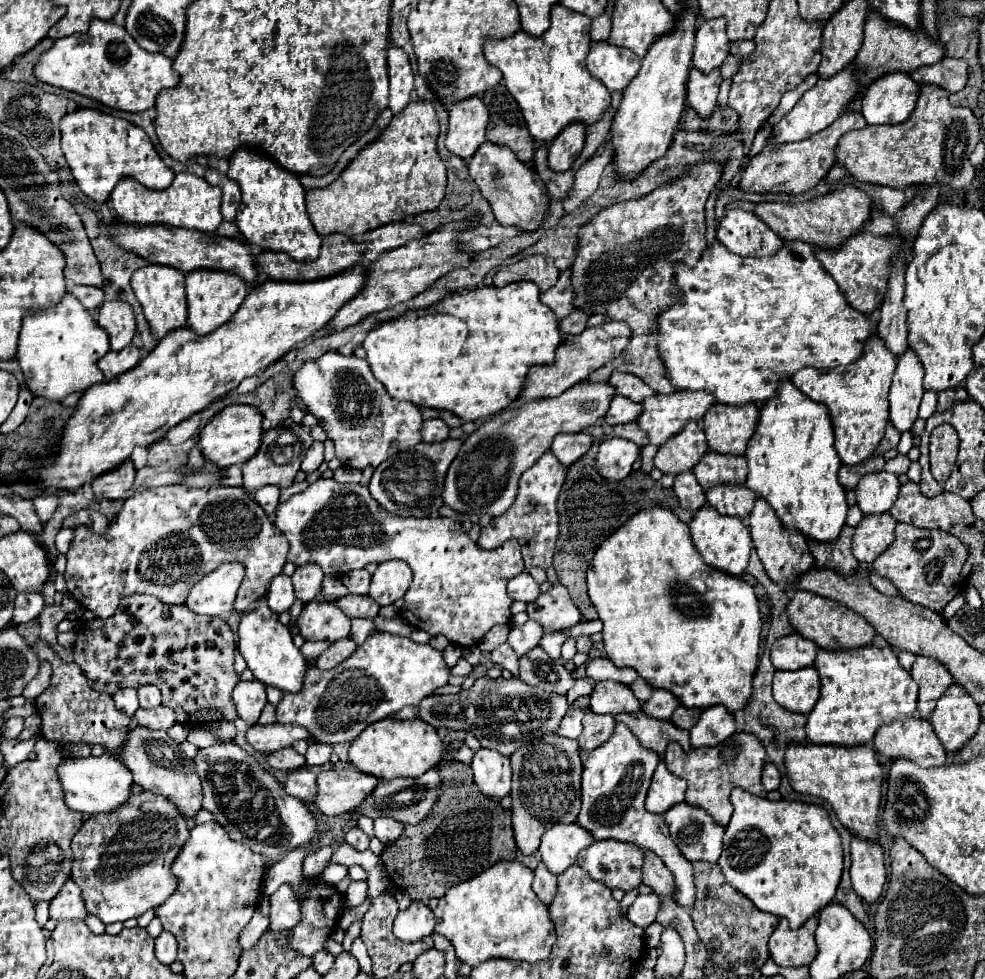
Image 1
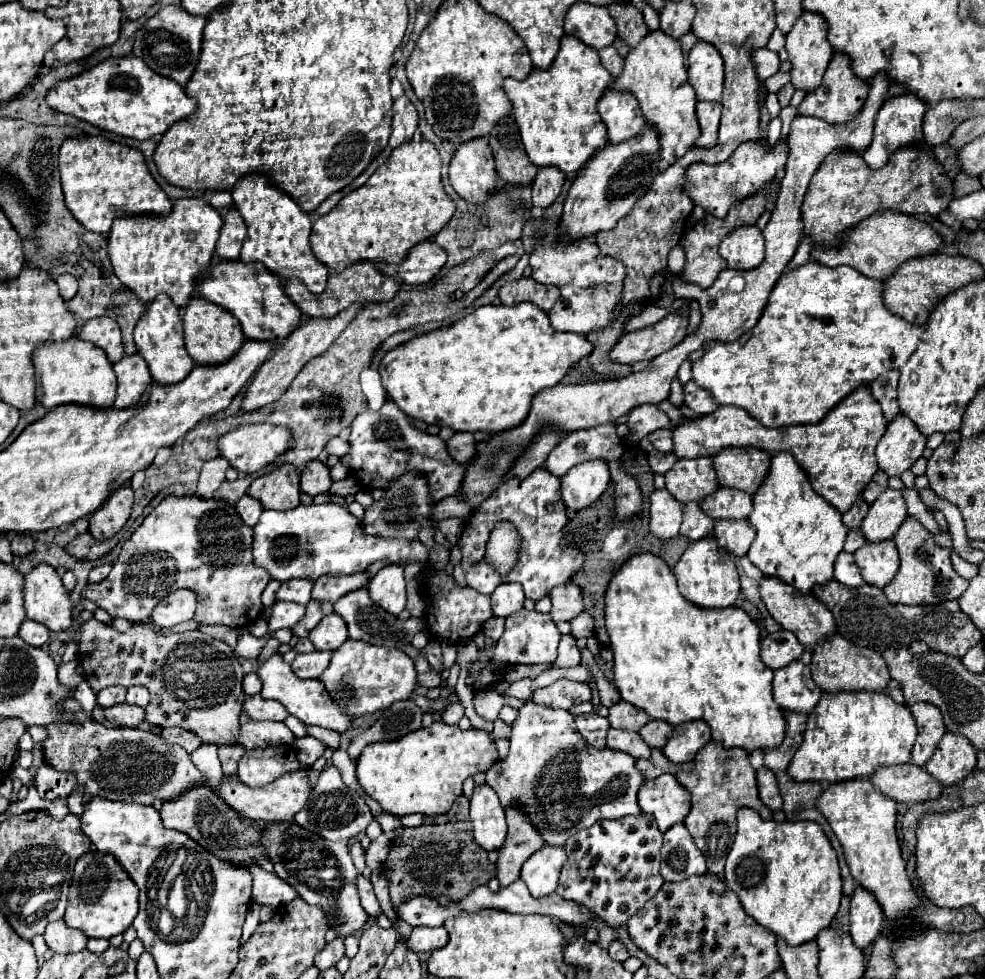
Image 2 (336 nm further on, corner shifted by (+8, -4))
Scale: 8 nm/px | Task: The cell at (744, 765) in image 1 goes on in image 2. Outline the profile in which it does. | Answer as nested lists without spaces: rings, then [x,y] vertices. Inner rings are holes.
[[[720,742],[706,744],[694,758],[694,770],[678,772],[676,780],[690,792],[690,812],[684,818],[688,832],[692,834],[696,846],[706,856],[708,870],[712,874],[724,872],[726,856],[734,844],[736,832],[736,810],[748,806],[756,810],[762,818],[772,818],[772,812],[762,804],[756,788],[756,770],[748,762],[748,752],[744,748],[724,748]]]

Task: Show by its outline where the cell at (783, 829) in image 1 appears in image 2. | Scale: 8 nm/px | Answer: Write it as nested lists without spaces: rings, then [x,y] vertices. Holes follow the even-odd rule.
[[[752,808],[738,810],[738,832],[734,846],[728,854],[724,868],[726,886],[736,892],[748,916],[752,916],[760,926],[784,938],[792,946],[800,946],[814,940],[822,928],[828,928],[834,914],[838,912],[842,898],[842,878],[838,868],[838,858],[822,826],[816,822],[776,822],[762,820]]]

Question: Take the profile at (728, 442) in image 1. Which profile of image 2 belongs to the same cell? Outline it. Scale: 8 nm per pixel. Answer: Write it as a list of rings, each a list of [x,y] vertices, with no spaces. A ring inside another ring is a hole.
[[[724,448],[712,458],[720,486],[754,494],[770,468],[770,454],[760,448]]]

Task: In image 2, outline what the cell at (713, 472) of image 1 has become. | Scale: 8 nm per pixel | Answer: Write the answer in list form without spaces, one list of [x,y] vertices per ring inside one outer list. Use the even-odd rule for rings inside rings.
[[[720,486],[716,492],[712,492],[712,496],[704,498],[700,506],[714,520],[748,518],[748,512],[752,512],[752,496],[736,488]]]

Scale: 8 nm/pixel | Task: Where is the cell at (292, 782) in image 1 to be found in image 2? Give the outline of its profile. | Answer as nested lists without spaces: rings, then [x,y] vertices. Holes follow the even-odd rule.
[[[276,746],[276,748],[254,748],[246,752],[238,762],[238,778],[250,788],[260,788],[282,774],[300,770],[300,762],[296,758],[294,748]]]

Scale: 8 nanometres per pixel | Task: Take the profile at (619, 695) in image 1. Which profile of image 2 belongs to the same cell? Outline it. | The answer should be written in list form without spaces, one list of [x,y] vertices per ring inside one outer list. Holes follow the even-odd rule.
[[[610,728],[608,736],[606,736],[606,742],[608,742],[608,748],[626,752],[634,758],[648,758],[650,756],[650,746],[644,740],[640,740],[638,732]]]

